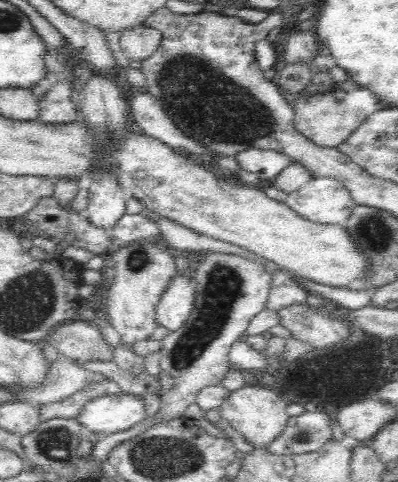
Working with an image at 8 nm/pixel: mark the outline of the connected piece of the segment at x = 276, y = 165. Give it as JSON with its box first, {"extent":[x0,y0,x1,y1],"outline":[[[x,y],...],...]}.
{"extent":[234,148,296,181],"outline":[[[248,148],[234,157],[239,160],[242,170],[255,172],[259,178],[258,181],[272,181],[275,176],[281,173],[283,168],[296,163],[289,160],[289,157],[285,154],[257,148]]]}

